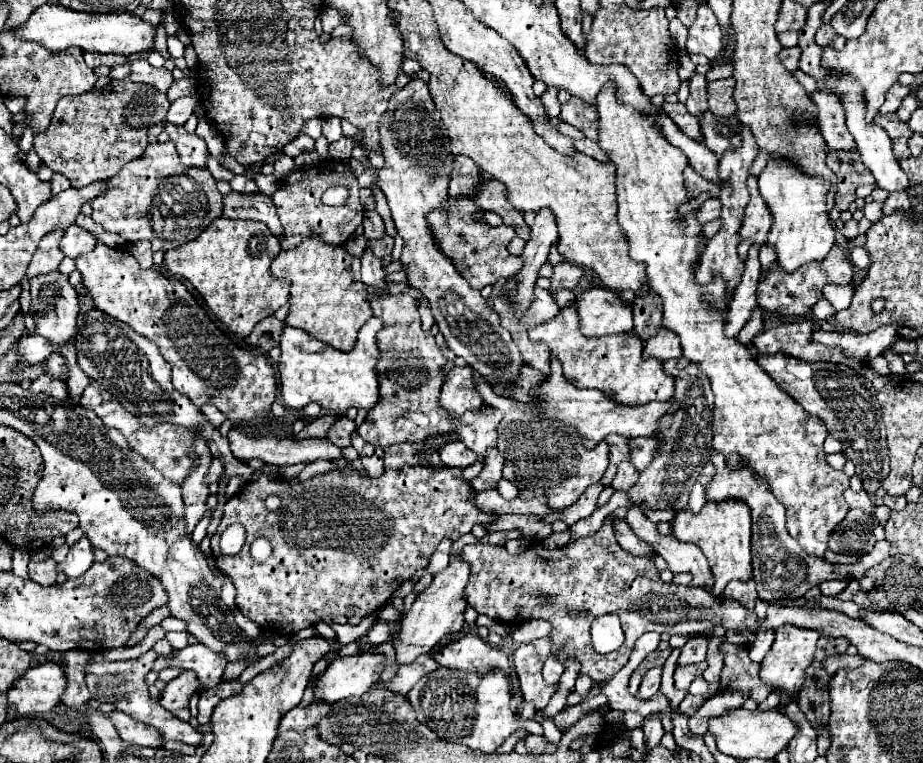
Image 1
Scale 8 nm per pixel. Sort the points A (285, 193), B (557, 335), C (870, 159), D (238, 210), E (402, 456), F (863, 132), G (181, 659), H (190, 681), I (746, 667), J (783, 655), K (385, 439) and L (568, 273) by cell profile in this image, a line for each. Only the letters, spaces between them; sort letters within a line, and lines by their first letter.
A
B
C F
D
E
G
H
I
J
K
L

